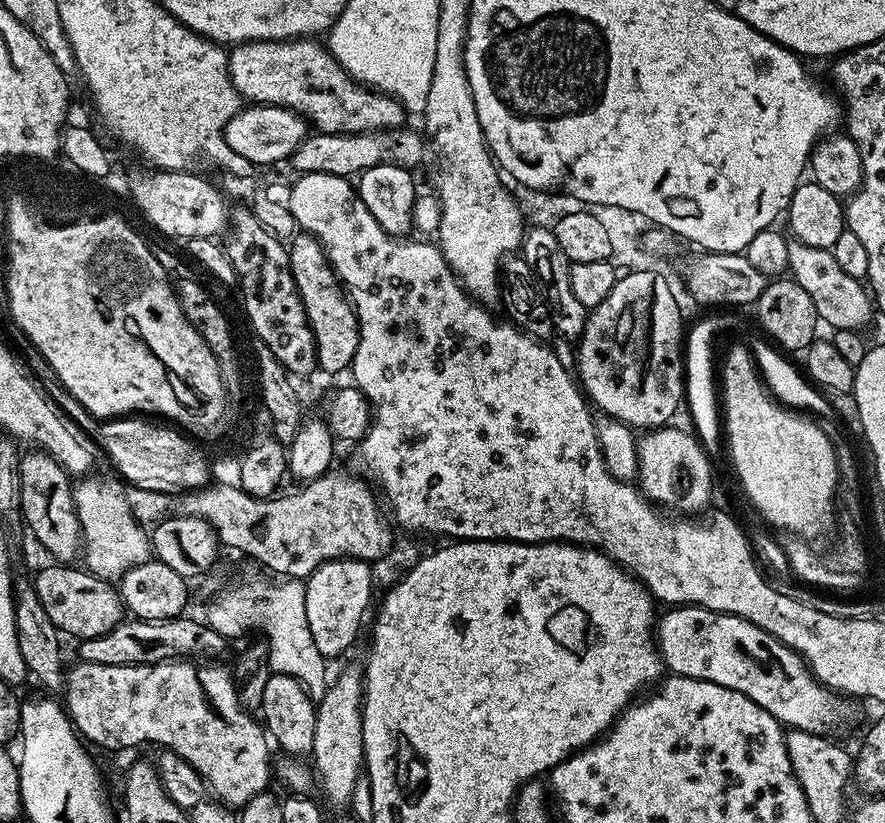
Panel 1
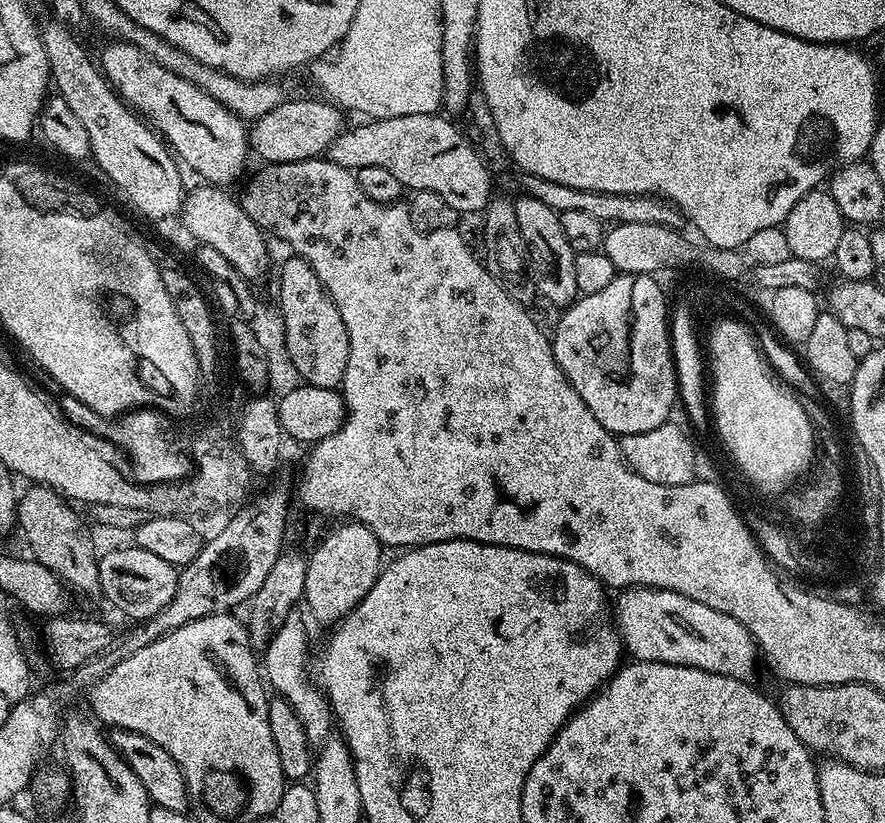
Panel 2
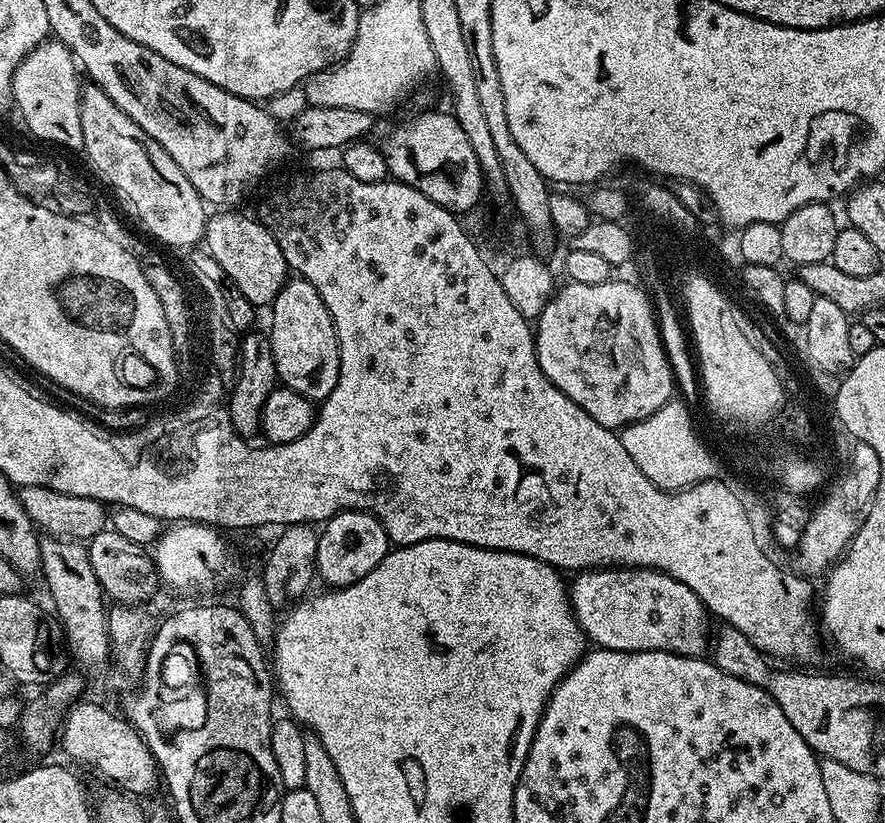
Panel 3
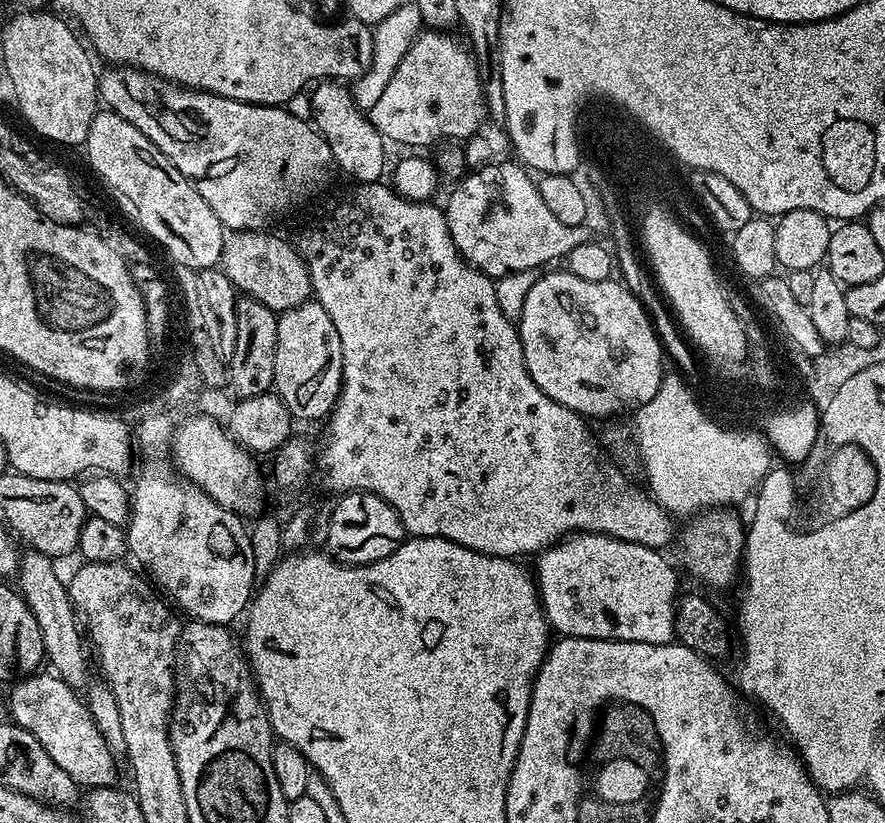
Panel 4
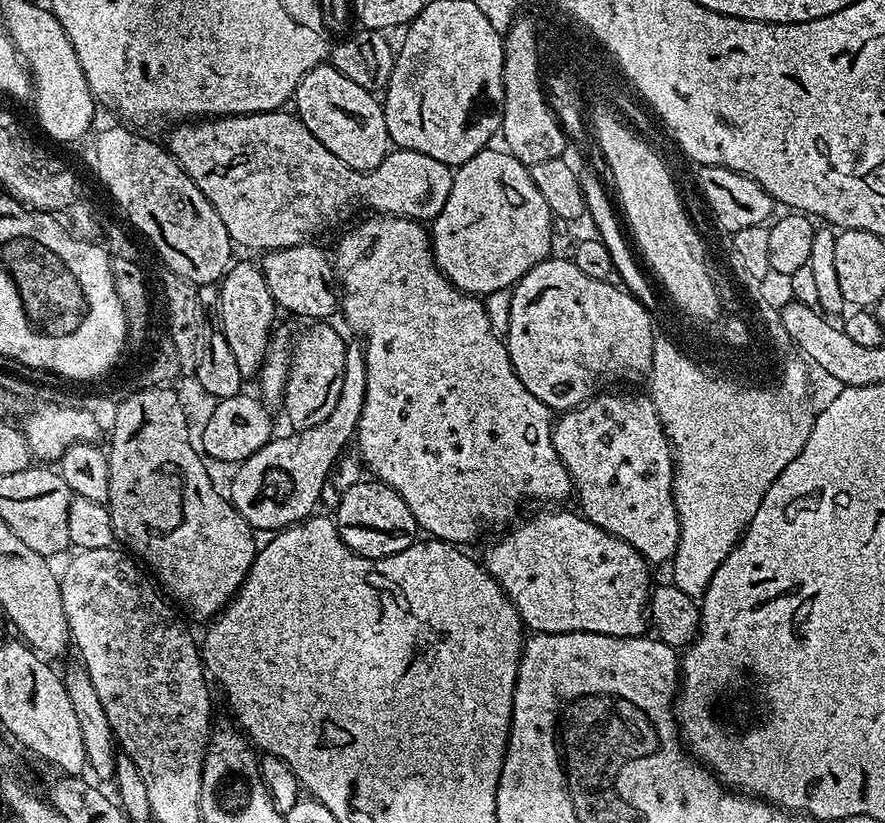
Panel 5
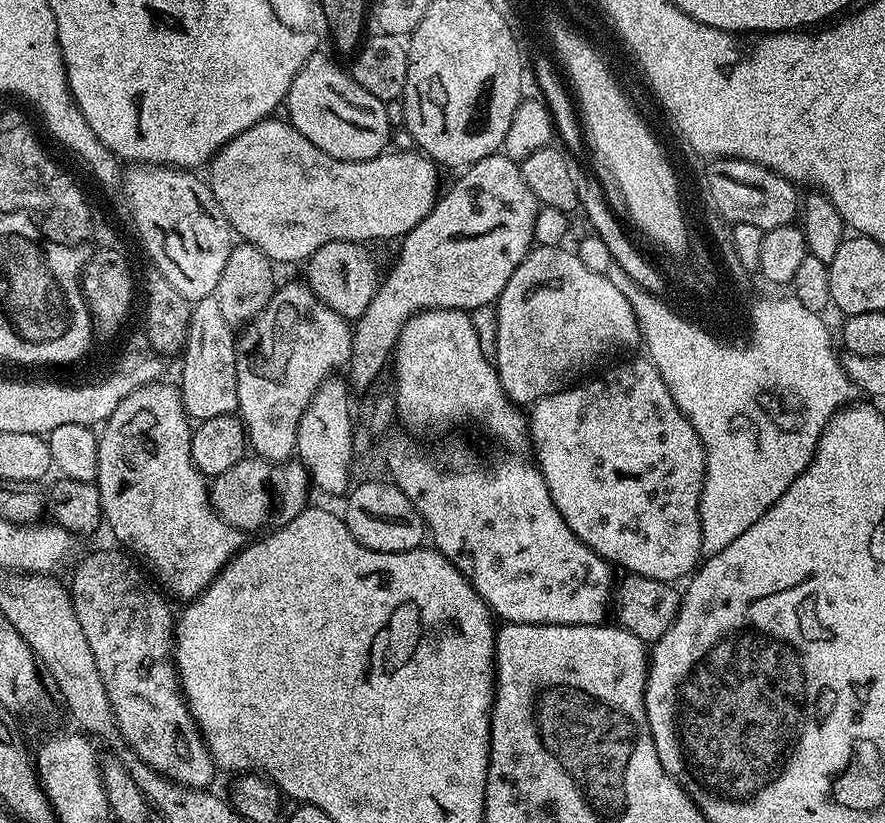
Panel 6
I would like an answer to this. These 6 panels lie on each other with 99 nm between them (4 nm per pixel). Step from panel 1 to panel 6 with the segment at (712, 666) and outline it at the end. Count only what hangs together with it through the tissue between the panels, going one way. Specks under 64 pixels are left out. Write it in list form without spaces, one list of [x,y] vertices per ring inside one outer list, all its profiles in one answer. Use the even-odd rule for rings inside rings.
[[[404,440],[401,444],[396,444],[392,449],[388,452],[388,472],[387,475],[390,477],[391,483],[398,485],[400,489],[406,494],[406,498],[410,498],[410,502],[412,505],[416,507],[417,510],[420,511],[420,515],[424,517],[424,526],[427,532],[427,535],[430,537],[431,543],[434,545],[437,552],[441,552],[441,554],[447,558],[449,562],[451,562],[454,567],[461,572],[462,575],[468,578],[468,581],[474,586],[474,590],[480,596],[481,600],[484,601],[488,606],[489,612],[495,614],[501,621],[510,623],[510,624],[603,624],[605,623],[607,614],[610,612],[610,597],[614,592],[614,579],[612,580],[612,572],[614,573],[613,565],[609,564],[608,561],[604,560],[595,552],[594,550],[590,550],[590,546],[586,546],[586,542],[582,542],[578,537],[574,534],[574,530],[570,530],[570,526],[566,526],[566,522],[562,518],[562,514],[558,514],[558,506],[554,506],[554,498],[550,498],[550,490],[546,486],[546,482],[542,478],[542,474],[540,473],[540,469],[536,467],[535,463],[528,462],[526,464],[524,461],[519,460],[519,455],[516,454],[504,454],[508,456],[504,456],[501,460],[496,460],[492,465],[487,468],[486,465],[483,464],[482,461],[479,460],[478,457],[472,456],[472,448],[467,444],[464,440],[444,440],[441,442],[437,448],[423,448],[420,444],[415,444],[412,440]]]

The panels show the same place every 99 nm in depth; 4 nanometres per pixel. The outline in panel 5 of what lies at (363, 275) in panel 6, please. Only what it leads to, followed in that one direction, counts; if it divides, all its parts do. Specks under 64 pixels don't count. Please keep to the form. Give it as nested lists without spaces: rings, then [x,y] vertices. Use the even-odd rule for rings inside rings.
[[[316,242],[279,248],[273,252],[263,253],[258,267],[270,286],[277,309],[293,312],[296,316],[309,316],[312,322],[320,322],[338,308],[338,292],[334,287],[334,264]]]

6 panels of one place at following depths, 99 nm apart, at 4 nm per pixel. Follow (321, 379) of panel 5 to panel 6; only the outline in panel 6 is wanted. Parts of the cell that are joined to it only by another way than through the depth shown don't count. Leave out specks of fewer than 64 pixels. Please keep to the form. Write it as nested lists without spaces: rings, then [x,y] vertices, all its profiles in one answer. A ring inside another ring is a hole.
[[[333,374],[328,377],[327,380],[324,380],[318,386],[318,390],[312,395],[312,401],[306,406],[306,410],[301,414],[300,421],[298,422],[298,434],[296,435],[296,450],[295,455],[299,458],[299,461],[304,465],[305,468],[308,469],[308,478],[313,489],[316,488],[320,492],[325,492],[328,496],[340,496],[343,497],[345,493],[349,491],[350,483],[348,484],[348,467],[351,466],[352,460],[354,461],[354,453],[351,446],[351,438],[352,438],[352,427],[354,423],[353,413],[350,411],[350,402],[348,406],[348,392],[350,393],[350,388],[347,383],[343,379],[339,380],[339,375]]]

